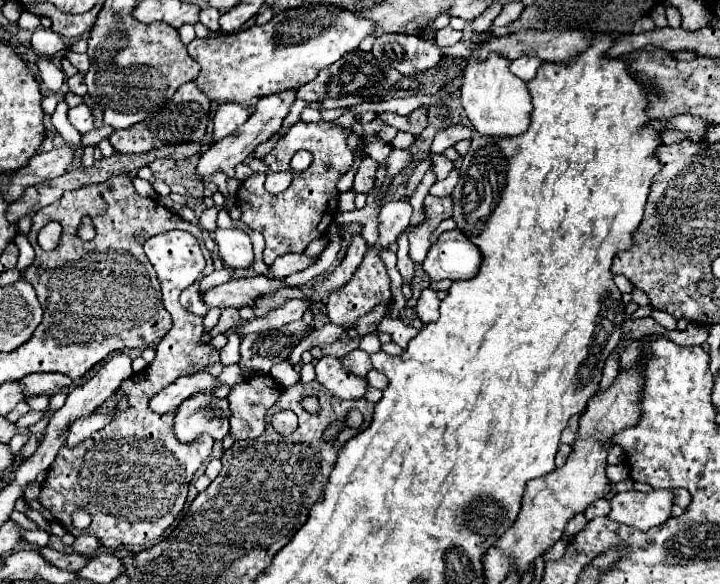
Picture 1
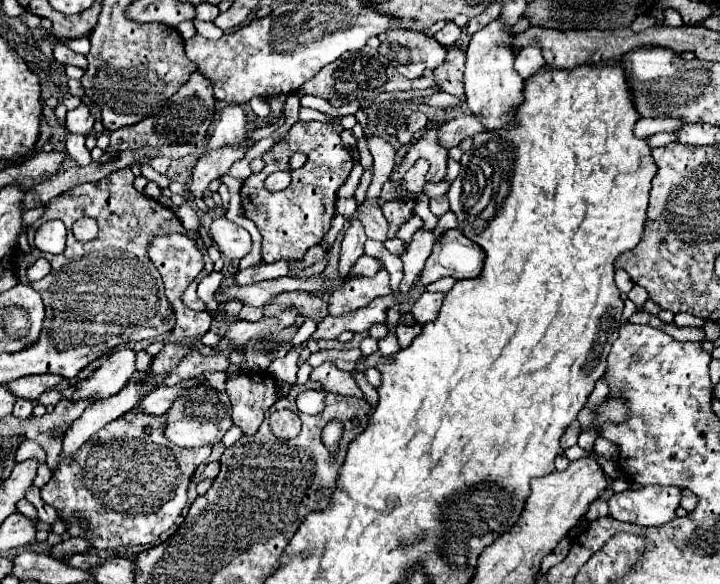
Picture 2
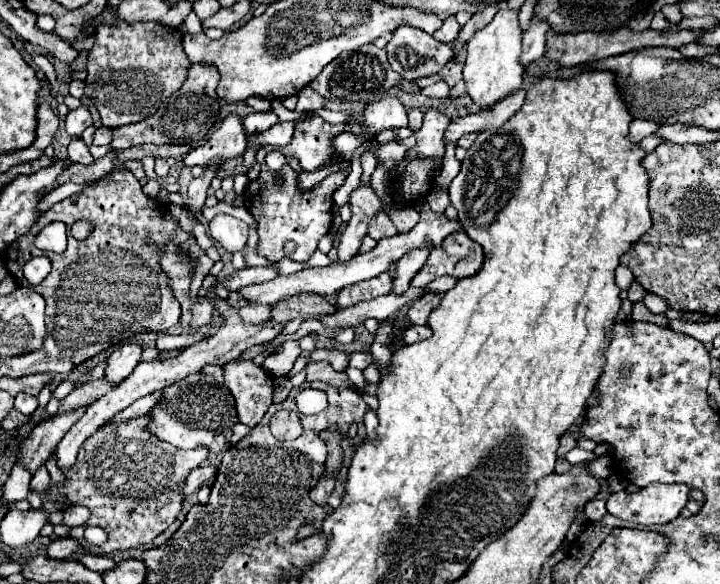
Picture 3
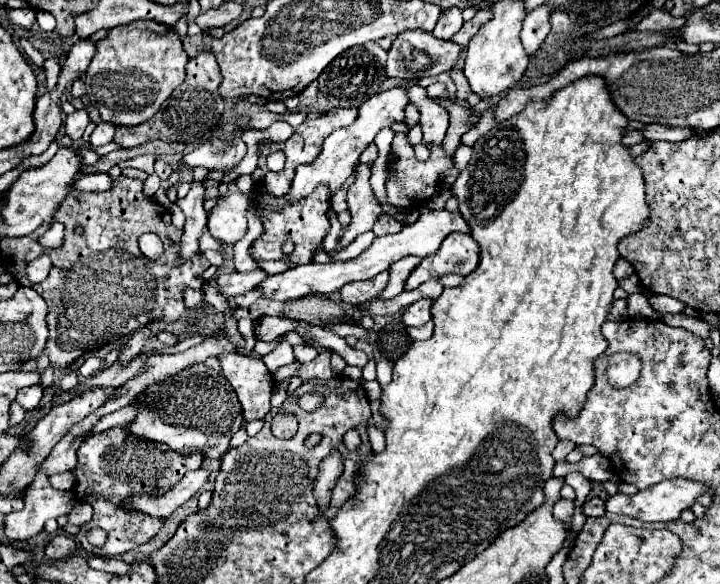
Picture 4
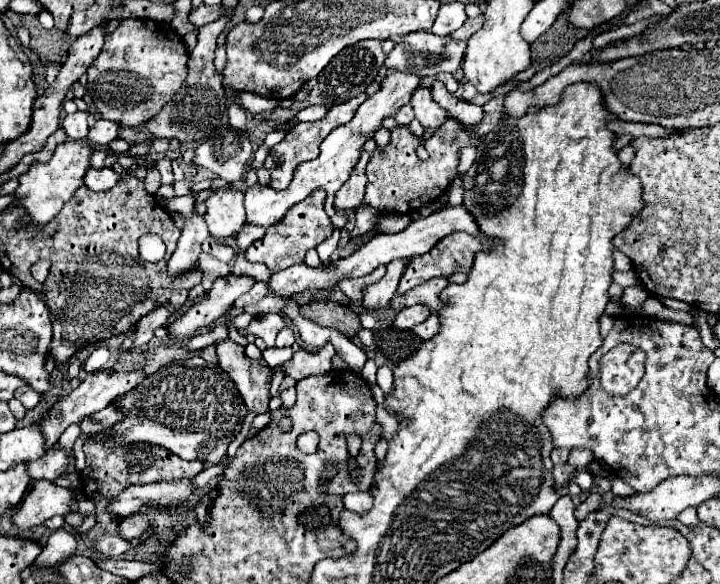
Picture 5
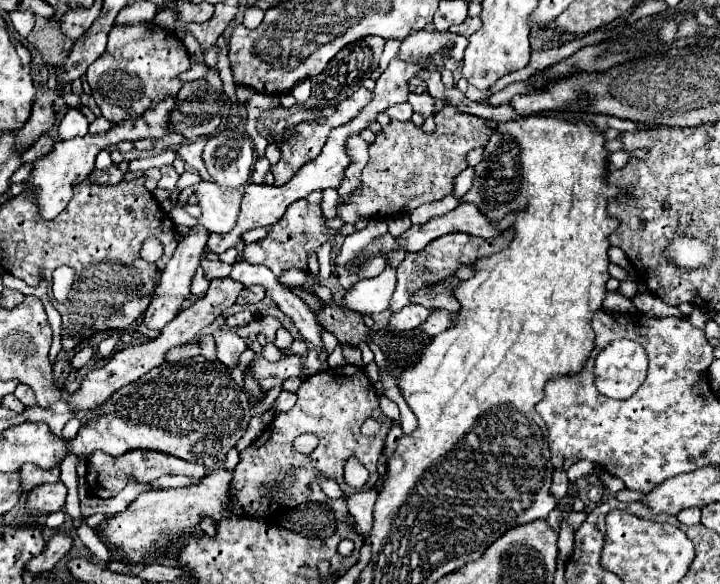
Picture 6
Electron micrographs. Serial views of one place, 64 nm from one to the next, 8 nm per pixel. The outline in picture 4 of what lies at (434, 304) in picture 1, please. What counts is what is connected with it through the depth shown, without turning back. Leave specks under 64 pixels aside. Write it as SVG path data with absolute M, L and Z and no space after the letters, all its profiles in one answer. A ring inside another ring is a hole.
M428 298L410 304L406 308L406 312L402 314L402 322L406 326L422 326L422 324L426 324L430 320L430 306L432 304L434 304L434 300L428 300Z

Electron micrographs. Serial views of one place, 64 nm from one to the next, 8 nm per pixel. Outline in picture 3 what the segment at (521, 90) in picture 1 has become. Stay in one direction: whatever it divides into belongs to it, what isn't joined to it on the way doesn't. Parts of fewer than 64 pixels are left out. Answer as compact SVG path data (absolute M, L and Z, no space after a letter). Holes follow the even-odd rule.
M510 8L498 10L494 20L488 26L484 26L482 30L478 30L468 40L464 82L466 82L468 96L482 110L492 108L494 104L498 104L506 96L520 90L522 74L524 74L524 68L518 62L520 44L522 44L522 30L520 30L520 24L518 24L518 12L510 10Z

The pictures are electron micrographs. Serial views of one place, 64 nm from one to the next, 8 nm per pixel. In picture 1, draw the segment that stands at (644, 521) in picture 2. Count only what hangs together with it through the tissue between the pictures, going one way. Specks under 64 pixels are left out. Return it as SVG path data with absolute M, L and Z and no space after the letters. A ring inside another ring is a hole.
M636 490L618 492L610 500L610 504L612 504L612 510L608 514L610 520L646 532L654 526L664 524L670 518L672 492L670 490L654 490L648 494Z

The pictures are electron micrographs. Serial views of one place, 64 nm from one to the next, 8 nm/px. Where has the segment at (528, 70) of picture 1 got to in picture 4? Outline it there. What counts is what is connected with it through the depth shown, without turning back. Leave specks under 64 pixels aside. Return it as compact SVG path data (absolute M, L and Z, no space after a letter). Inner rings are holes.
M538 6L534 12L530 12L524 18L524 28L522 28L522 44L528 56L532 56L536 50L540 50L544 38L550 32L550 6Z

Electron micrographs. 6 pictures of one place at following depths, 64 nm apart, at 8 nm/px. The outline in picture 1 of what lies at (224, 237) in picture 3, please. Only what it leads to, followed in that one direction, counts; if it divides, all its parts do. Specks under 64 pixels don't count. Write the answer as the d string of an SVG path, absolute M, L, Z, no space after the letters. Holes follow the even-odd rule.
M218 228L212 234L214 242L218 244L220 258L224 260L226 266L234 270L250 270L254 264L254 252L252 252L252 242L248 234L242 230L222 230Z

